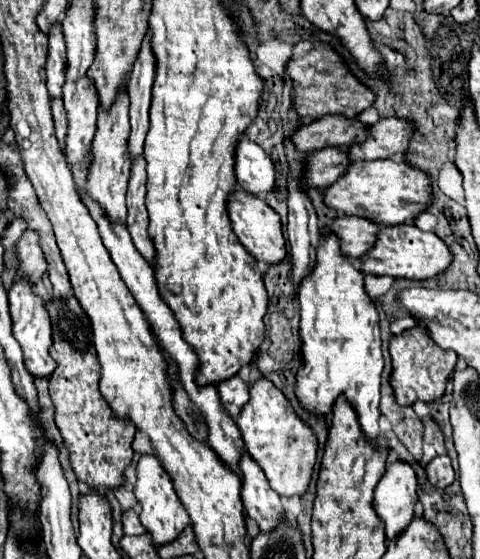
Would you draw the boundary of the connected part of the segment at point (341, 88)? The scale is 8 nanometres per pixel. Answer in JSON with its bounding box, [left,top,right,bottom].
[284,41,374,119]

